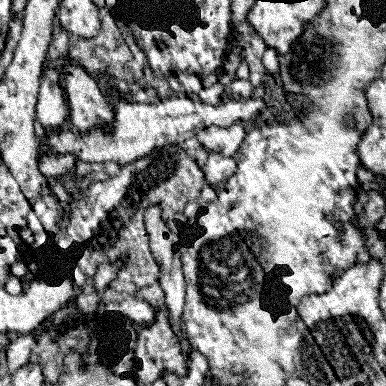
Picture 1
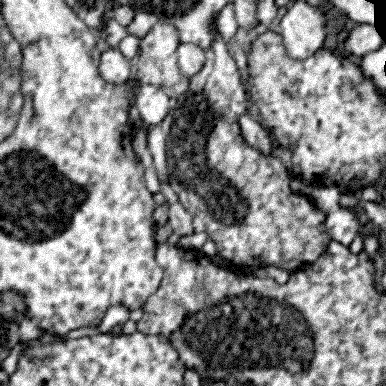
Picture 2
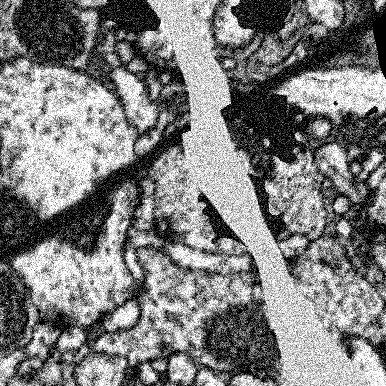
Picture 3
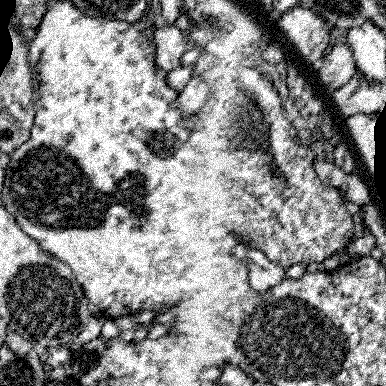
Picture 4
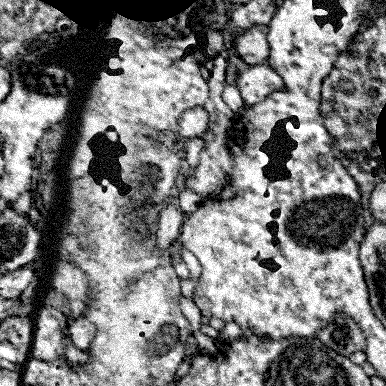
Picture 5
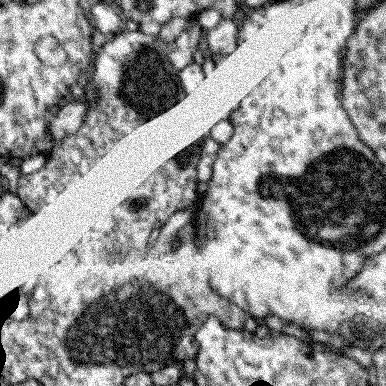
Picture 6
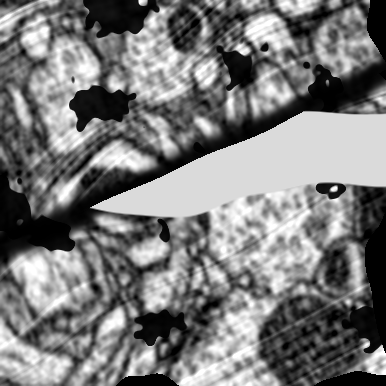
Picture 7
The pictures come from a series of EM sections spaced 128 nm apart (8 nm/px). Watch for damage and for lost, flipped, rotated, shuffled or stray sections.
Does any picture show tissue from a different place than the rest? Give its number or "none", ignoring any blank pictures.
none

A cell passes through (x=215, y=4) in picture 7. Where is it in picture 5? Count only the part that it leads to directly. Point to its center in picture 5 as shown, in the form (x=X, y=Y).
(x=213, y=175)

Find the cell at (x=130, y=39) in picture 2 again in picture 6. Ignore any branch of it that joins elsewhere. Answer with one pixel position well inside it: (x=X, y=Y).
(x=211, y=19)

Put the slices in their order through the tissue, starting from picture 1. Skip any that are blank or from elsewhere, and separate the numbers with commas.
1, 3, 4, 6, 2, 5, 7

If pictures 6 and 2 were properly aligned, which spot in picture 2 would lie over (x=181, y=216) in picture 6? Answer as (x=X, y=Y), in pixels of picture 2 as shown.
(x=185, y=223)

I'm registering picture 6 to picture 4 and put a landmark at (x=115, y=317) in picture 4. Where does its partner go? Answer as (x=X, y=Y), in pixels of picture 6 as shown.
(x=295, y=328)

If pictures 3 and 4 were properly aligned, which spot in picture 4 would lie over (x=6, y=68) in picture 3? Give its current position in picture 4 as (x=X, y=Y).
(x=55, y=35)

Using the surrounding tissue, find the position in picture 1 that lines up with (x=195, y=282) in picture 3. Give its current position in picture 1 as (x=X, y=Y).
(x=134, y=321)

